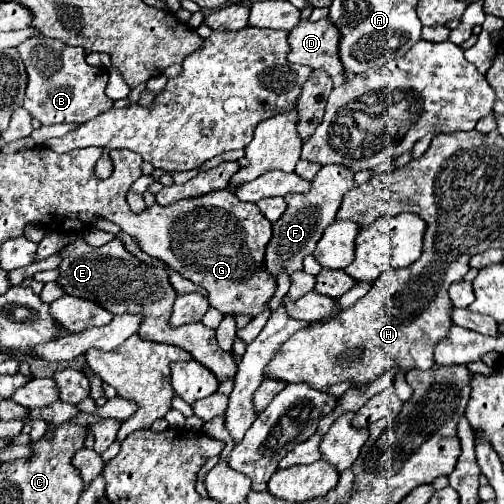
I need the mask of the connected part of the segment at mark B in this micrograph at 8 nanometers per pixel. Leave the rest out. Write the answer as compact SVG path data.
M32 35L24 43L16 47L18 55L22 57L28 73L28 87L26 87L26 97L24 97L24 109L32 113L42 125L52 125L52 123L84 123L96 117L100 111L106 111L112 107L112 101L104 95L104 85L108 83L108 71L100 67L92 67L86 63L86 53L80 47L68 47L58 39L48 39L44 35Z

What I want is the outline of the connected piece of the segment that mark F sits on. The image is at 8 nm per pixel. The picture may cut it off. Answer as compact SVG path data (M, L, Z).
M322 167L316 173L308 193L304 193L304 195L290 193L290 195L284 197L288 207L286 207L284 215L278 221L272 223L272 239L266 245L266 253L264 253L264 267L274 279L280 275L282 269L286 269L288 275L302 269L304 257L314 251L314 247L320 241L324 229L336 219L336 213L340 209L344 193L356 187L352 177L354 177L354 173L350 169Z

